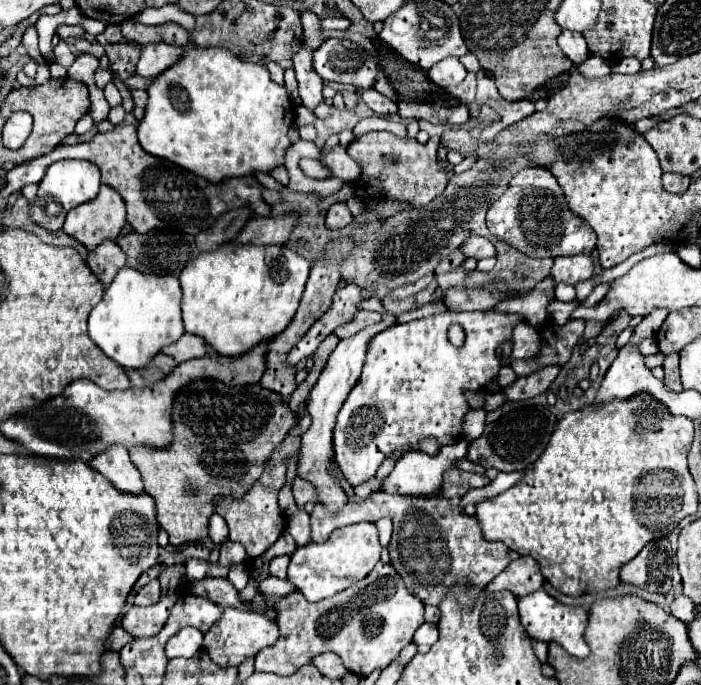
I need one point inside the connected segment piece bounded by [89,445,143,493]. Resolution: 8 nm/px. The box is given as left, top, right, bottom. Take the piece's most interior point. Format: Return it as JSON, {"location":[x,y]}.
{"location":[114,463]}

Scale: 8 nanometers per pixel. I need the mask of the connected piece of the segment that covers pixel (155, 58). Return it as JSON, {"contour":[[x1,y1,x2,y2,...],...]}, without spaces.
{"contour":[[149,43,149,45,143,45,141,49,141,57,137,61,137,67,135,67,135,73,139,77,157,77,159,71,171,67,179,55,183,53,181,47,175,47,175,45,169,45,169,43]]}

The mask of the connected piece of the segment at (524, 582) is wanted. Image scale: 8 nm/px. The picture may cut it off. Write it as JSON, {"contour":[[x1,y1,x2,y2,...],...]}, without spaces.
{"contour":[[525,555,525,557,519,557,515,561,511,561,489,585,487,585,487,591,511,591,515,593,517,597,521,595,527,595,527,593,533,593,535,589,539,589,543,585,543,575,541,575,541,569,539,569,539,563]]}

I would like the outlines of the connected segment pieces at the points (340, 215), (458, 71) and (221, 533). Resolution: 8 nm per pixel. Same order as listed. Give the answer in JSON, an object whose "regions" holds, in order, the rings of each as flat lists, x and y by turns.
{"regions":[[[333,203,327,211,327,227,329,229,341,229,347,223,353,221,353,215,347,207,347,203]],[[445,57,443,61,435,63,429,69,429,77,439,85,439,87,449,87,449,85,459,85,465,79,467,71,461,65,457,57]],[[214,513,209,521,209,537,215,544,227,541,228,526,226,521,218,513]]]}

